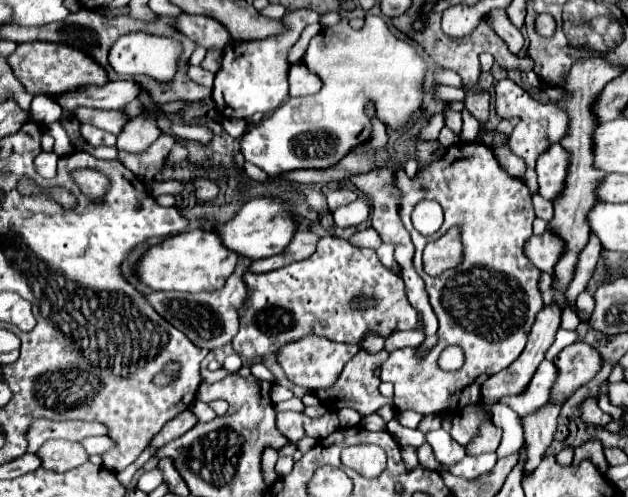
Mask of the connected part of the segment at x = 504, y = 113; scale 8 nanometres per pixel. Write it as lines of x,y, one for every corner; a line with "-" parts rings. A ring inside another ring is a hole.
500,79
494,85
496,97
496,113
500,119
512,119
512,117
520,117
520,123
514,127
512,135
510,135
510,151
518,157
524,159
526,167
534,169
538,155
550,145
550,143
558,143
562,139
562,135
566,133
566,125
568,125
568,115
558,109
554,103
538,103
534,101
522,87
518,87
514,81
510,79
-
500,99
500,101
498,101
-
506,103
506,107
504,107
-
514,111
514,113
512,113

